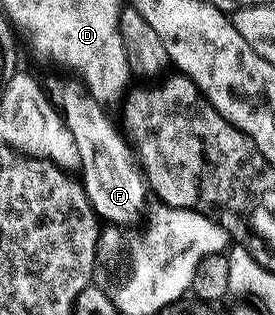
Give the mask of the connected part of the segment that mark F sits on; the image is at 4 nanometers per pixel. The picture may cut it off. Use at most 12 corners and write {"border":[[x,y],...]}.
{"border":[[80,80],[47,81],[79,143],[102,222],[143,217],[147,186],[122,130]]}

